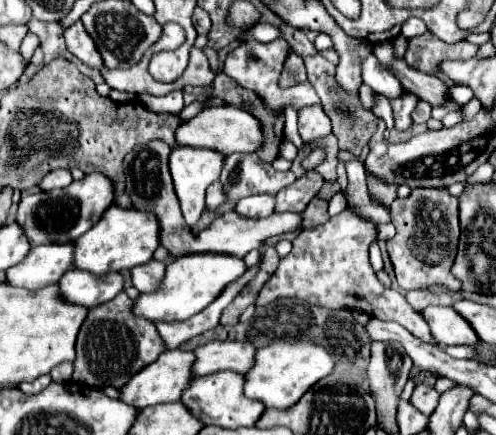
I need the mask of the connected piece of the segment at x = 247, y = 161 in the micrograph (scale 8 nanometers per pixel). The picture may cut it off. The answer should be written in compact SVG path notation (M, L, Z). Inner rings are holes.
M229 154L223 160L223 172L219 180L225 196L231 202L237 202L243 196L253 194L275 196L281 188L295 182L297 176L291 170L273 170L271 164L263 164L255 154Z

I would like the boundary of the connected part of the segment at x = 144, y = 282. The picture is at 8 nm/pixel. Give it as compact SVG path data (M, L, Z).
M155 258L149 260L147 264L141 264L139 268L131 268L133 286L141 292L151 292L153 288L157 288L163 274L165 274L165 264Z

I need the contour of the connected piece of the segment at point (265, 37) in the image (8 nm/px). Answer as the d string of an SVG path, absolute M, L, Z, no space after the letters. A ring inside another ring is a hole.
M258 23L253 28L238 34L239 41L243 41L246 37L253 37L257 41L268 43L280 37L280 30L277 26Z

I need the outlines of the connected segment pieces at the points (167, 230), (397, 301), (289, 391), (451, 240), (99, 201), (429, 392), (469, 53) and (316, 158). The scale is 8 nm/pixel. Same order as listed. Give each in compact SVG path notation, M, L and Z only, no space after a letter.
M151 140L143 146L135 146L123 162L125 170L125 182L127 182L127 194L131 198L131 204L135 210L151 212L159 220L161 230L161 246L167 248L167 252L173 258L179 258L183 254L203 254L203 252L215 252L215 254L231 254L237 258L243 258L247 252L259 248L269 236L283 234L289 230L295 230L301 224L299 214L283 212L283 214L271 214L263 220L247 220L239 218L235 212L225 212L217 216L205 230L193 232L183 220L183 214L179 210L179 200L175 198L173 182L169 176L169 152L171 148L163 140Z
M343 210L341 214L333 216L329 222L317 228L303 230L293 240L293 250L281 260L277 272L267 280L267 284L259 292L255 306L267 306L271 300L291 296L325 308L357 308L379 320L395 320L409 332L413 332L417 338L435 344L429 326L407 304L403 294L393 288L385 288L377 280L369 264L369 244L373 240L375 224L351 214L349 210Z
M279 340L273 342L265 348L259 348L255 352L255 364L251 366L251 370L245 374L245 384L243 384L243 394L247 398L259 400L263 402L267 408L289 408L293 404L297 404L297 400L321 378L329 376L333 372L333 360L331 354L327 354L327 350L319 344L311 344L311 342L287 342L287 340Z
M415 188L407 198L395 198L391 204L391 222L397 234L387 240L387 252L395 268L397 282L403 290L417 290L425 284L445 284L451 290L459 288L459 280L449 272L457 254L459 240L459 200L451 196L445 188Z
M93 172L61 190L39 190L25 194L17 208L17 224L23 224L23 232L27 232L27 240L31 240L31 246L75 242L81 234L85 234L91 226L99 222L99 218L113 204L113 200L113 182L103 174Z
M417 384L409 402L411 402L419 412L423 412L425 416L431 416L431 412L437 408L437 398L439 398L439 394L437 394L431 386L427 386L427 384Z
M425 32L423 36L417 36L413 40L413 68L427 74L435 74L443 78L445 84L449 86L453 82L447 82L447 78L439 74L437 64L441 60L467 60L467 58L473 58L475 54L477 54L477 46L469 44L467 40L461 40L457 44L447 44L437 40L431 32Z
M315 146L309 152L309 156L301 162L301 166L305 168L305 172L309 172L309 170L315 170L315 166L319 166L323 160L325 160L325 150L321 146Z

